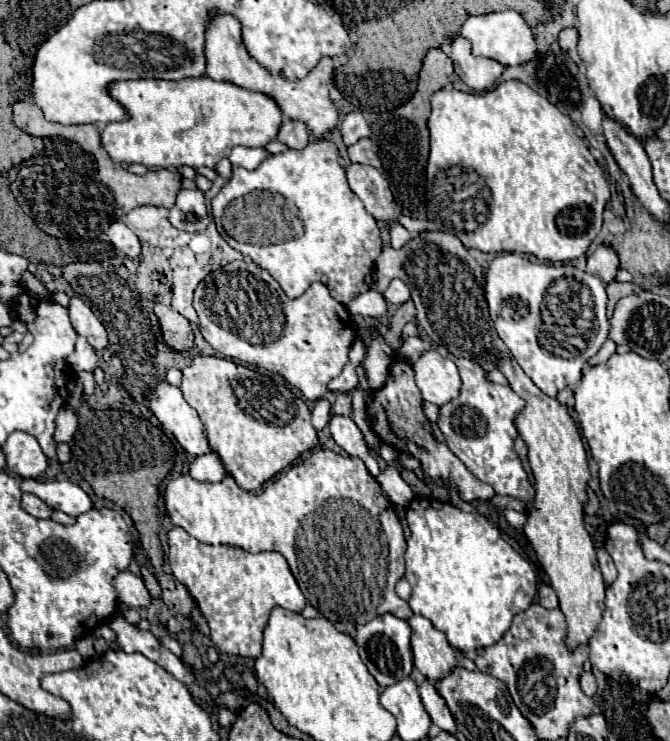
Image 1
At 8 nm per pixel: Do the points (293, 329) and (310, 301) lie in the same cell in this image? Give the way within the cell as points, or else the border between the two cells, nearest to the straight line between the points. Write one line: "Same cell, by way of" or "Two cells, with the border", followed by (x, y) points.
Same cell, by way of (298, 319)

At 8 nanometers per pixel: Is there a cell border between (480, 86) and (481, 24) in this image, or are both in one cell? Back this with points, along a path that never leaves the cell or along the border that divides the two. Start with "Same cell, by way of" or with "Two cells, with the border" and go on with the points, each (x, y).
Two cells, with the border (459, 36), (465, 37), (470, 41), (471, 50), (475, 56), (494, 59), (494, 61), (505, 65), (505, 67)

